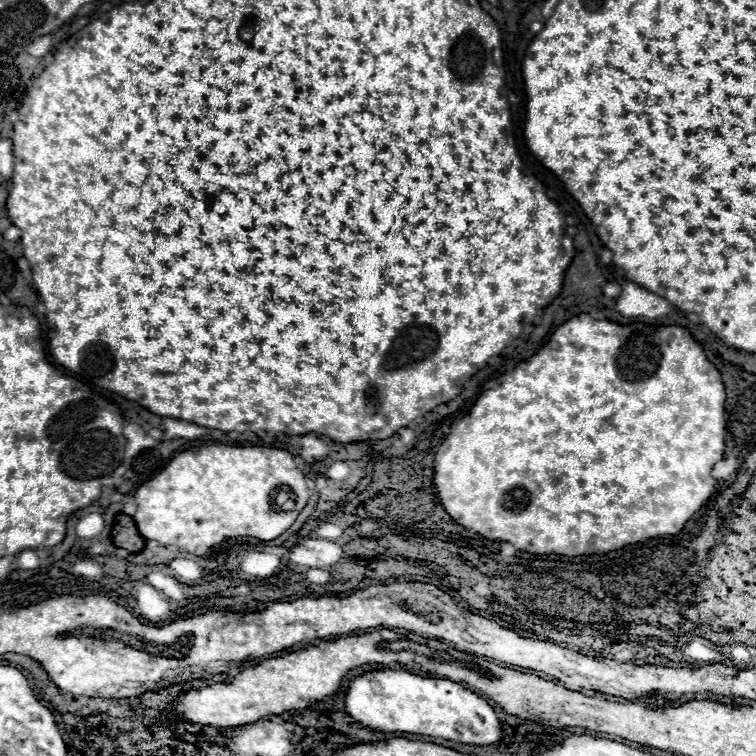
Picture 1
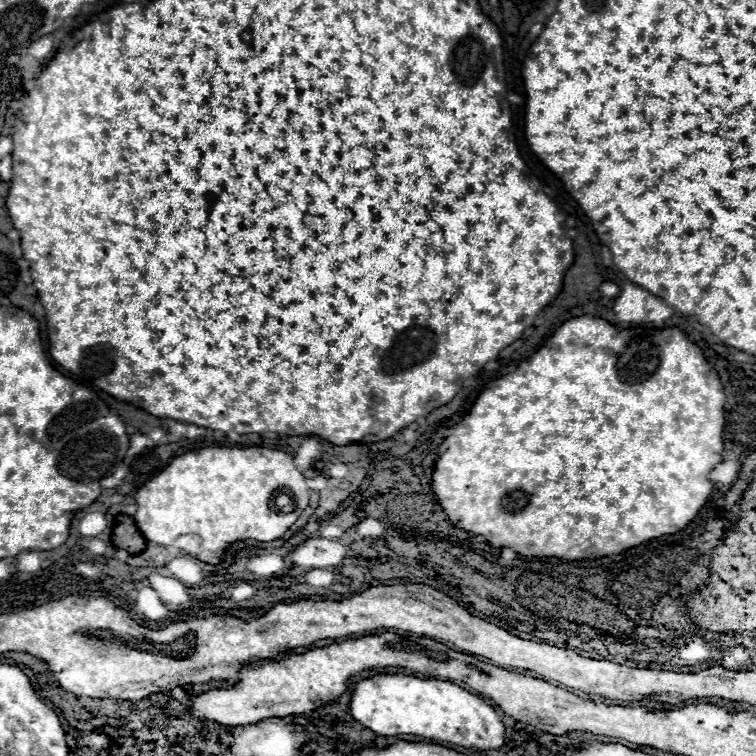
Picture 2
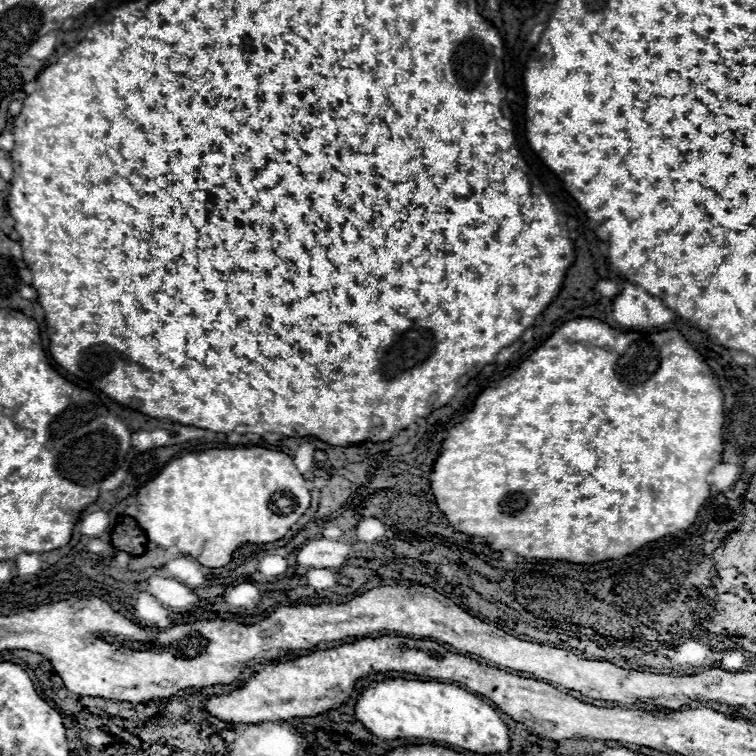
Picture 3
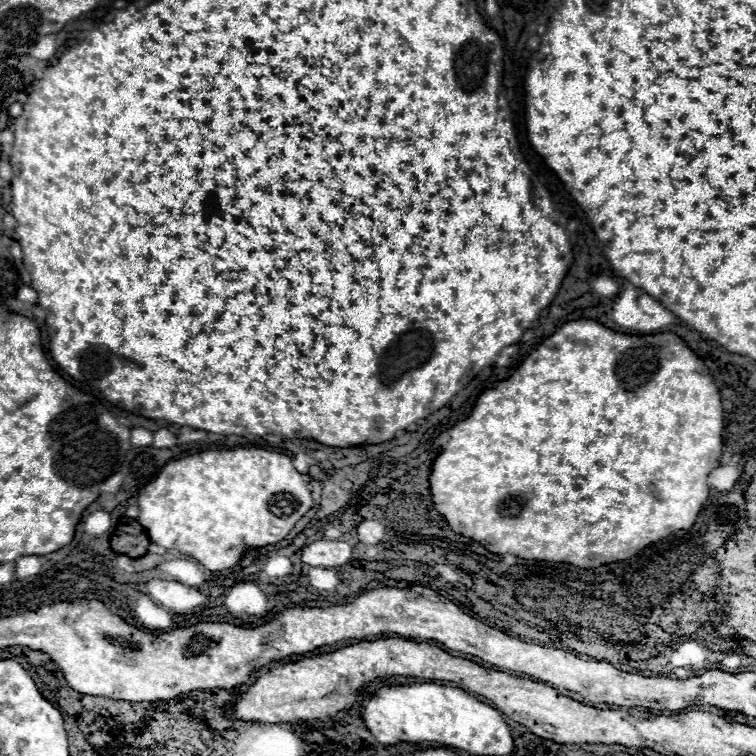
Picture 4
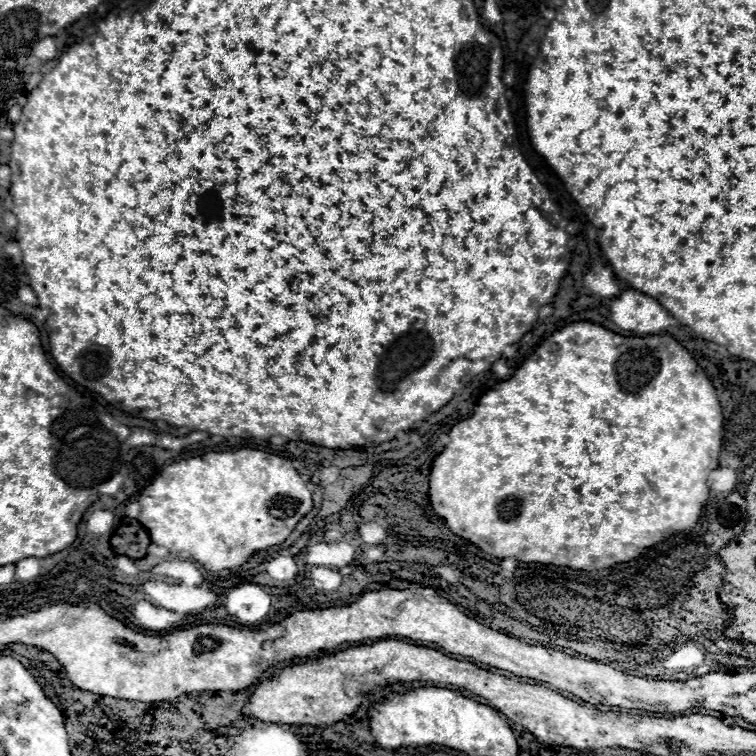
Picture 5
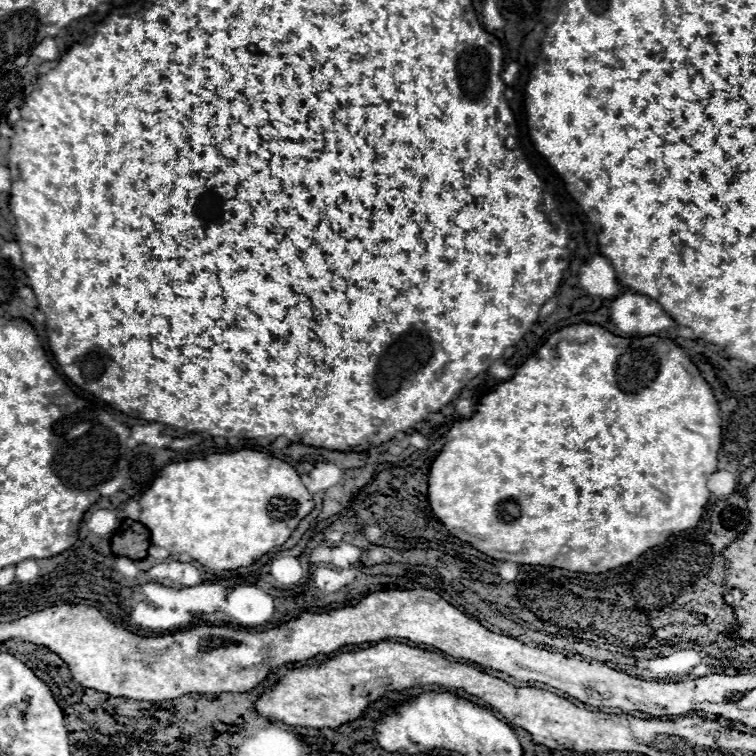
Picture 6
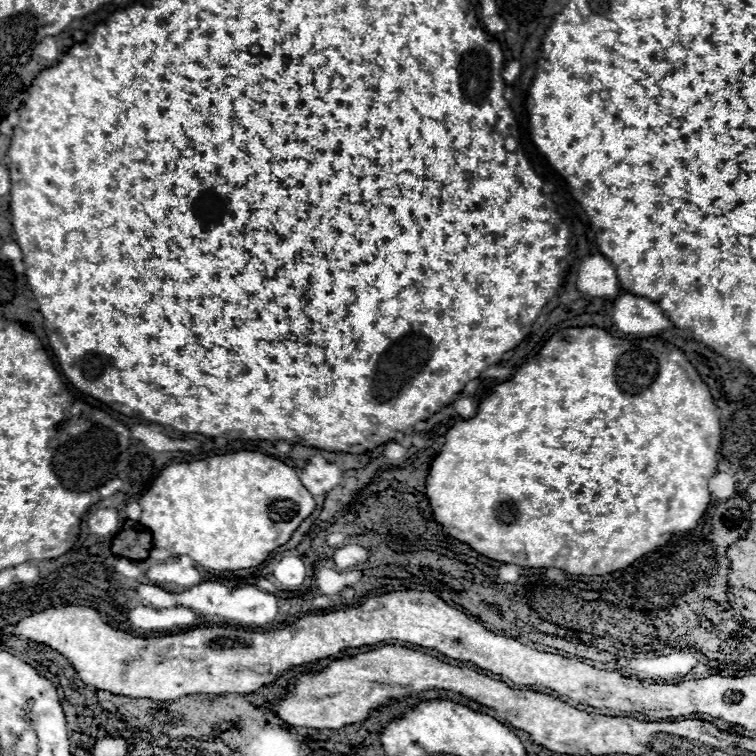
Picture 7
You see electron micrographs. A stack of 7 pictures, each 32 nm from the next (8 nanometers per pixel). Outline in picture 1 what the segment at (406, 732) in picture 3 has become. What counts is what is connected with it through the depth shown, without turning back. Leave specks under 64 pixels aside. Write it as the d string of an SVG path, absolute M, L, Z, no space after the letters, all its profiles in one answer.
M372 670L354 676L346 690L346 710L360 724L384 734L412 732L472 746L502 742L502 724L484 698L452 680L420 678L404 670Z

